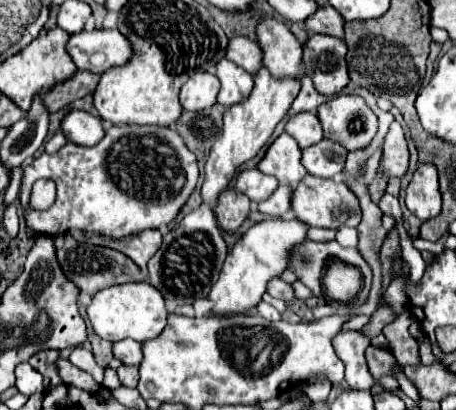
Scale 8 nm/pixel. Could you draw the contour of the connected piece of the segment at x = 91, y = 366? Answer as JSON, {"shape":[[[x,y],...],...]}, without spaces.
{"shape":[[[83,345],[75,347],[75,349],[71,351],[71,355],[69,355],[69,361],[71,361],[73,365],[81,367],[83,371],[89,371],[97,383],[103,381],[103,369],[93,361],[93,355],[91,355],[91,351],[89,351],[87,347],[83,347]]]}

